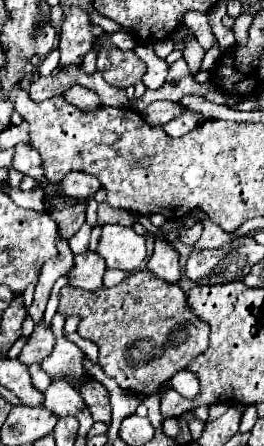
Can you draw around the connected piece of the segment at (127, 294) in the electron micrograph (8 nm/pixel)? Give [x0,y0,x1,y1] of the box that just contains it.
[57,270,209,396]

